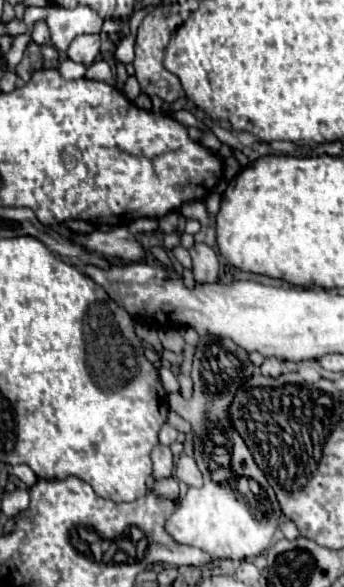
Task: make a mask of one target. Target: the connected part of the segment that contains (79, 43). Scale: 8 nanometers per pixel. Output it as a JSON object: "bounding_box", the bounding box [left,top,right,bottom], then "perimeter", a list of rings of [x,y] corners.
{"bounding_box":[67,34,99,66],"perimeter":[[[87,34],[87,36],[75,38],[73,44],[69,46],[67,54],[73,62],[79,62],[83,66],[91,66],[99,56],[99,36]]]}

